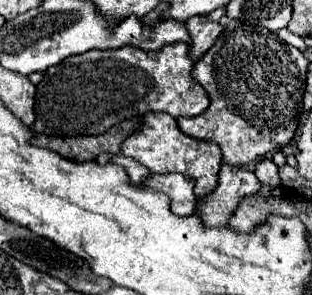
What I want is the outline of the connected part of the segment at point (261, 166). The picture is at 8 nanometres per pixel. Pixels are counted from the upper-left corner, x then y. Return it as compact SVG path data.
M262 159L256 163L254 169L256 177L266 183L266 185L280 185L280 177L278 177L278 167L272 163L272 159Z

